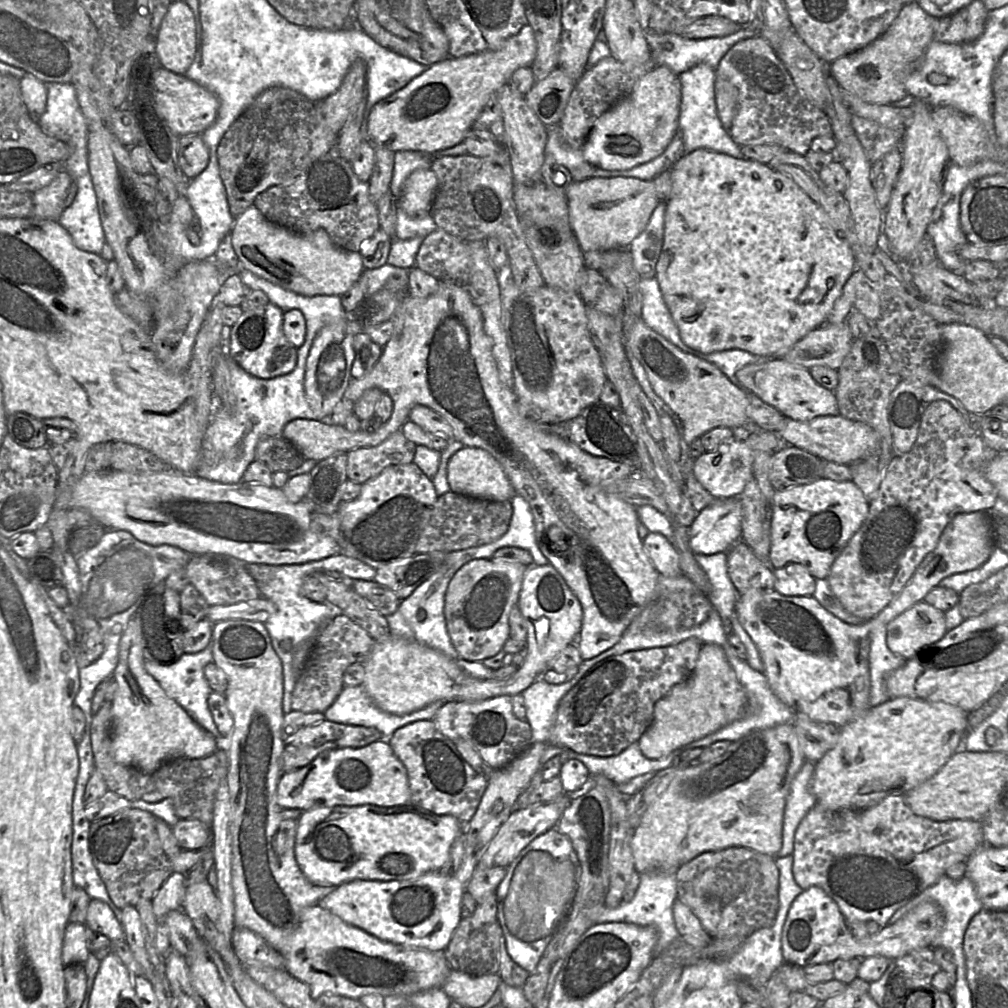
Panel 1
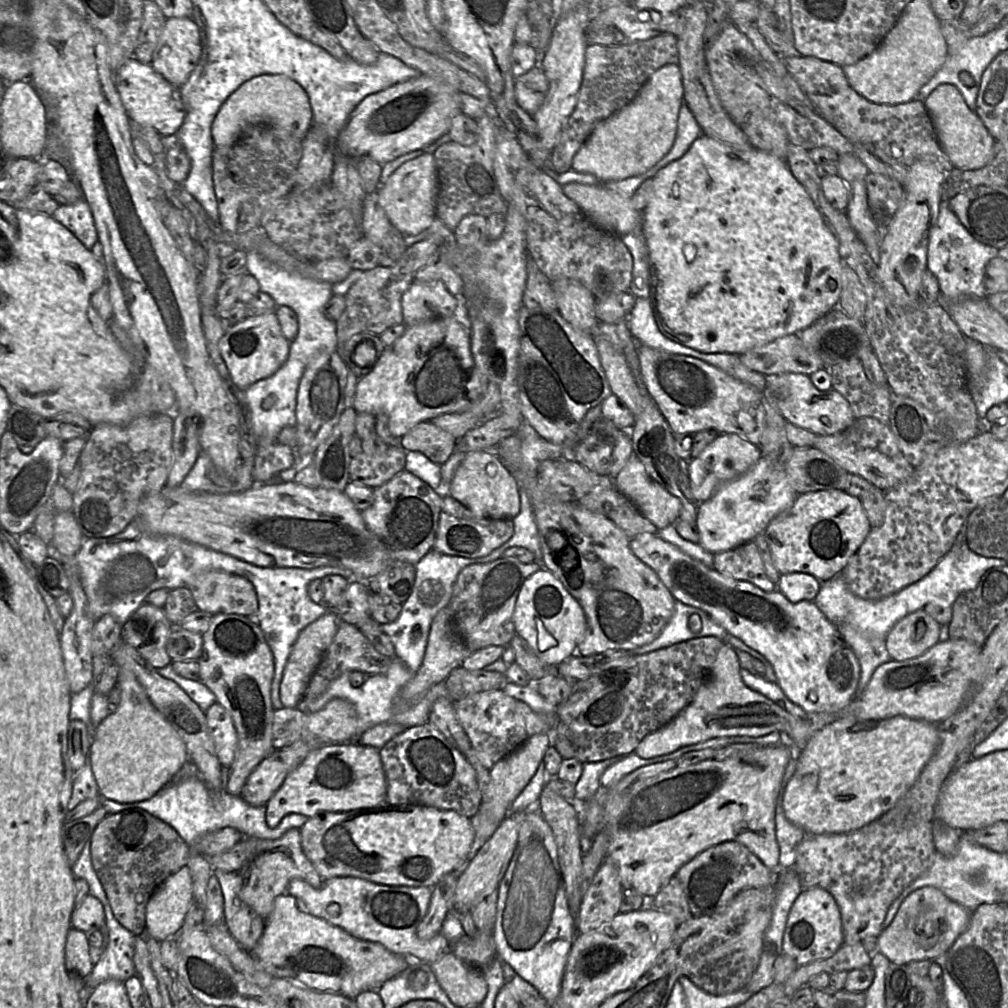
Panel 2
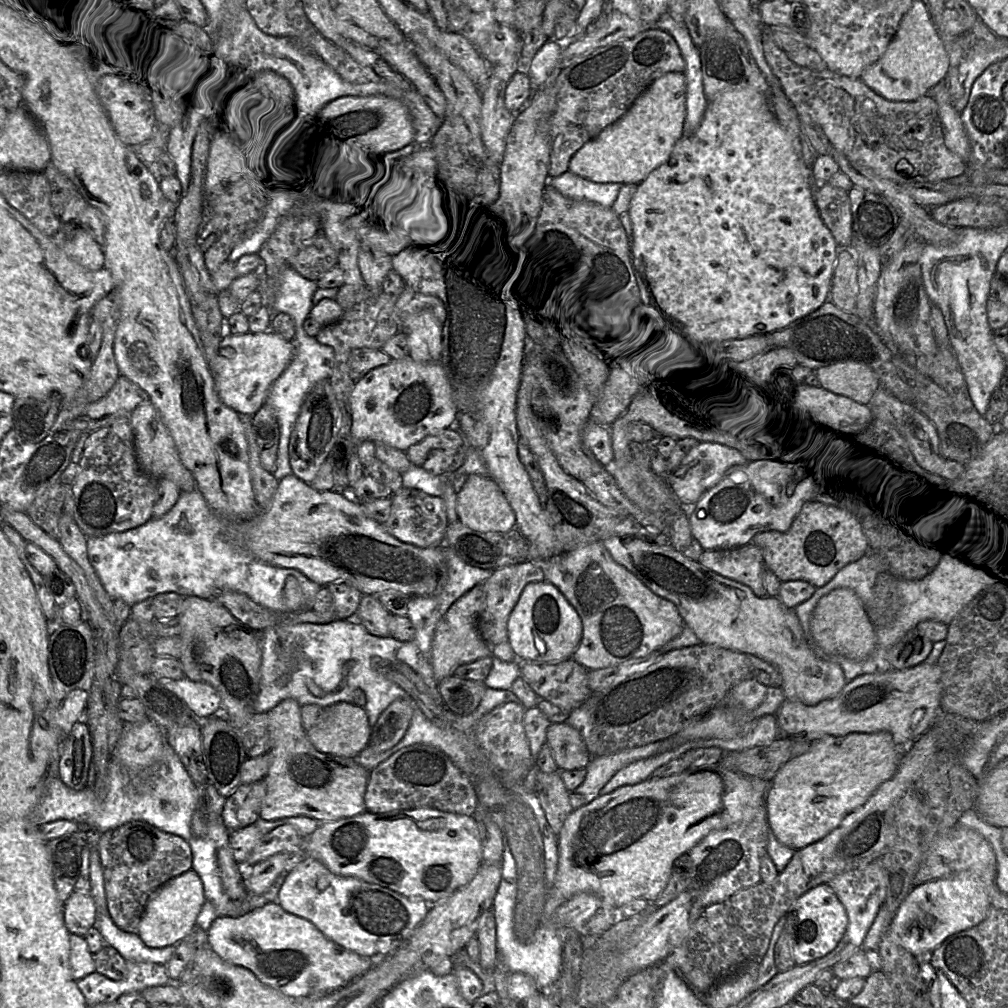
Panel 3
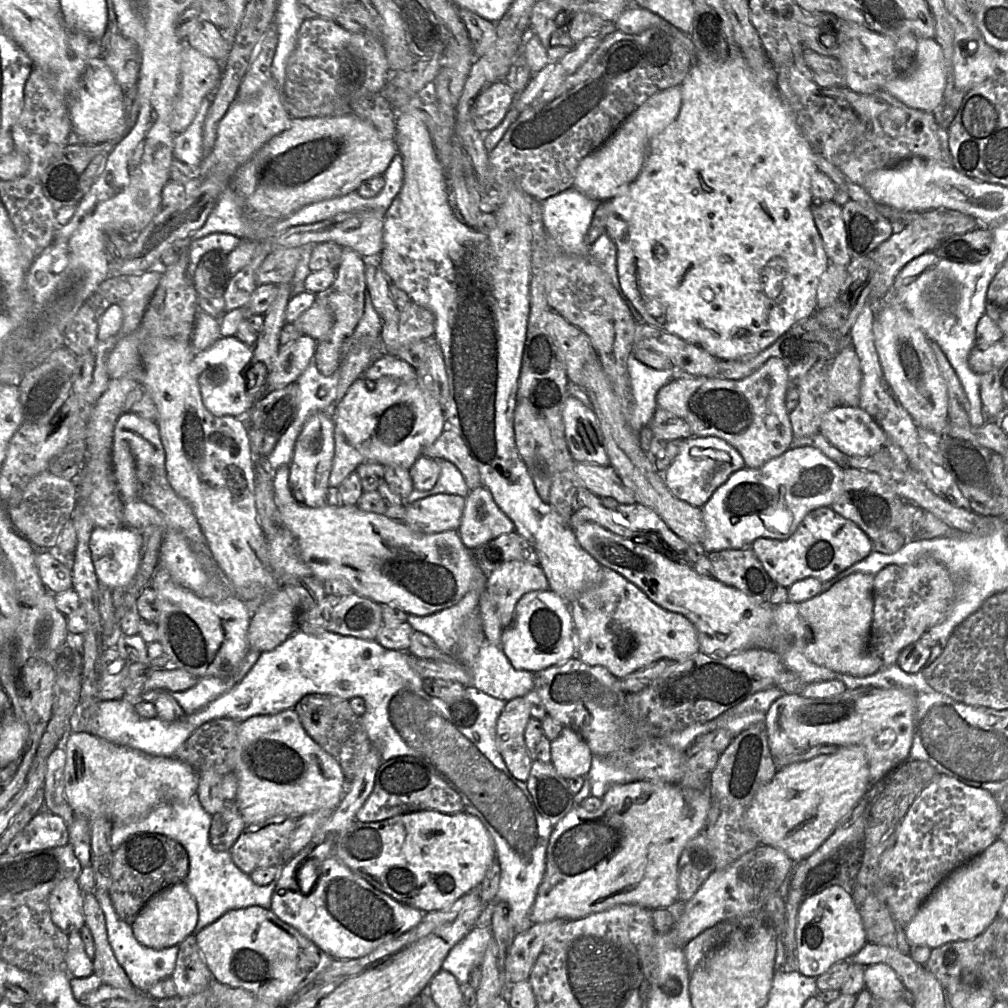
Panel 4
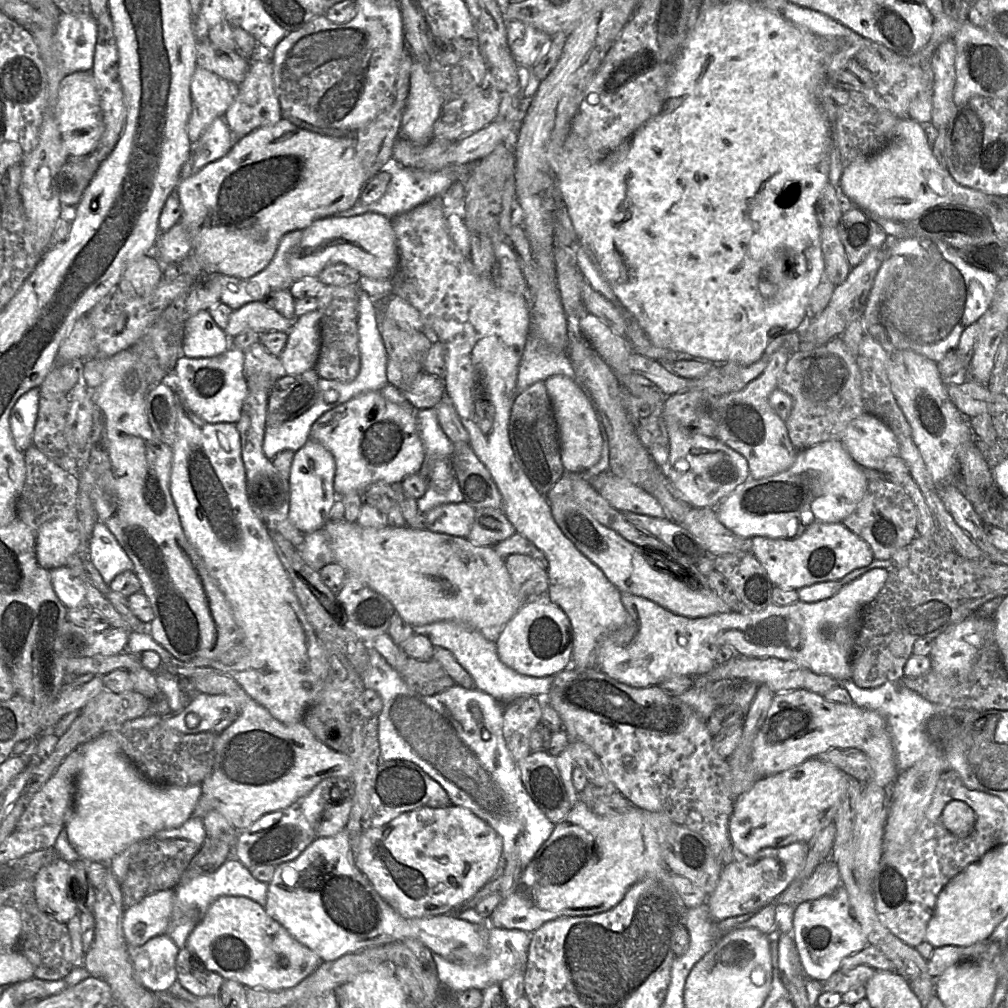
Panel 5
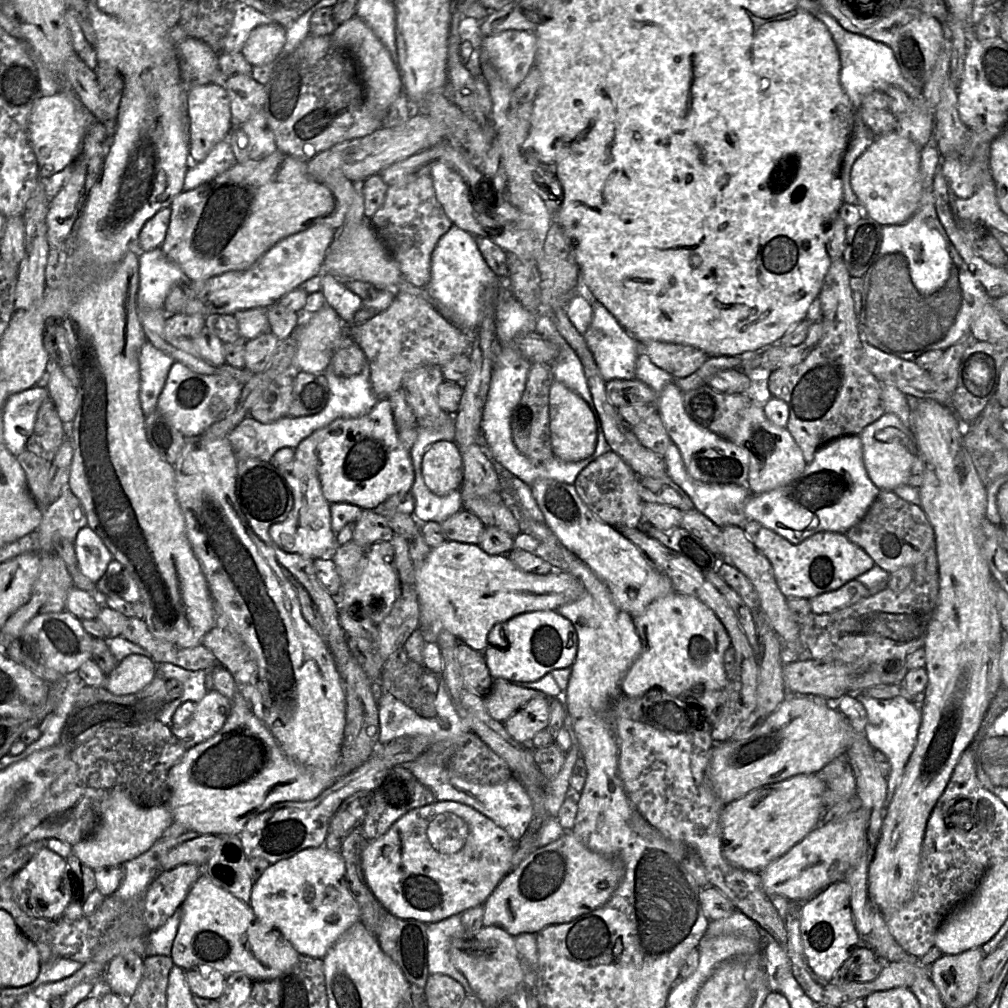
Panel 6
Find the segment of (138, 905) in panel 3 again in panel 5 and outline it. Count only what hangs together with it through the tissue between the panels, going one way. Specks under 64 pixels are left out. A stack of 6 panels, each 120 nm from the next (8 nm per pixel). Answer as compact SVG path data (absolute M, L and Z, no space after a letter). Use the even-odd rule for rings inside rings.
M153 839L140 841L140 850L132 857L126 876L120 885L124 908L127 909L145 897L167 889L175 889L183 873L200 847L184 839Z

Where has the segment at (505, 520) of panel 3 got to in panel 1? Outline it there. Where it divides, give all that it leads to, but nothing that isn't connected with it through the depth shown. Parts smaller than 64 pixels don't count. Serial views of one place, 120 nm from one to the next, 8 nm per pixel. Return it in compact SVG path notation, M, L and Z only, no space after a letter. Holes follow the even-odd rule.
M463 447L448 462L448 483L451 492L492 501L511 500L515 490L500 463L487 451L476 447Z

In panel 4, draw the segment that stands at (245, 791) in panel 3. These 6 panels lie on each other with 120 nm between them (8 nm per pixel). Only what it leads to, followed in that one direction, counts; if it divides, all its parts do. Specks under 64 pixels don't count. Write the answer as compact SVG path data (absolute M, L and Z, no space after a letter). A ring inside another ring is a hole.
M234 801L226 802L224 807L212 816L209 839L216 851L230 851L246 824Z

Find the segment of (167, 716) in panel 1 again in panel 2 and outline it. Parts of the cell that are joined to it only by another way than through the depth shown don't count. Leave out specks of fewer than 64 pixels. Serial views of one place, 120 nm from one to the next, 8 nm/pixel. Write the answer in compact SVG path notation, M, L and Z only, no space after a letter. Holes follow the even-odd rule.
M118 667L117 685L121 695L119 705L95 728L90 747L90 763L101 797L121 803L144 801L168 785L172 776L188 760L188 753L182 738L153 706L132 671Z

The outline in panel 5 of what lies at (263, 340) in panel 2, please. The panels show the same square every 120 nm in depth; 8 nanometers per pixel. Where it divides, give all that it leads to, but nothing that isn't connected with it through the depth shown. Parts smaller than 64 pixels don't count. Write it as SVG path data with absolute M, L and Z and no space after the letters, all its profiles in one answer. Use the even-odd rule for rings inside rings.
M320 309L297 317L288 332L286 346L278 357L286 375L300 374L316 366L321 347L321 318ZM227 344L228 349L217 356L181 356L174 370L162 380L175 391L183 406L209 423L236 423L247 395L248 384L243 370L245 354L237 348L229 348Z

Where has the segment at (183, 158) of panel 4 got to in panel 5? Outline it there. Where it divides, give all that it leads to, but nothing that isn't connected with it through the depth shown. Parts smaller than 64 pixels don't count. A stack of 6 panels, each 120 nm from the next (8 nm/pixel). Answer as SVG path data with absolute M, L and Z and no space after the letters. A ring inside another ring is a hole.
M225 117L216 118L202 136L191 143L189 156L181 170L181 179L226 156L233 147L233 138Z

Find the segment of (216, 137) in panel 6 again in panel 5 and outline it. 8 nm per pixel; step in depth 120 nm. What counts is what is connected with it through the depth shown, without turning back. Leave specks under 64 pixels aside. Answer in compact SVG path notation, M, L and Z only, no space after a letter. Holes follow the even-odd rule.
M197 66L191 80L191 115L187 131L192 142L197 141L210 124L225 115L234 101L235 86L221 76Z

